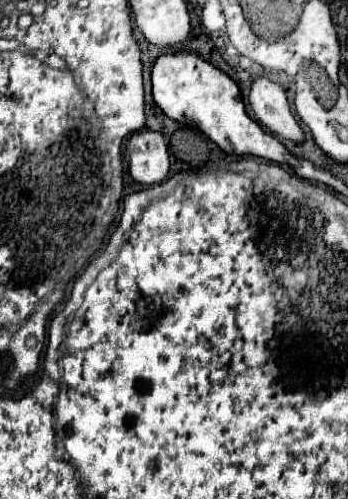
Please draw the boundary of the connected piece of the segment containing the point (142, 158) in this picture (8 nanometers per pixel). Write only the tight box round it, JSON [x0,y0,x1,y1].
[125,131,169,185]

